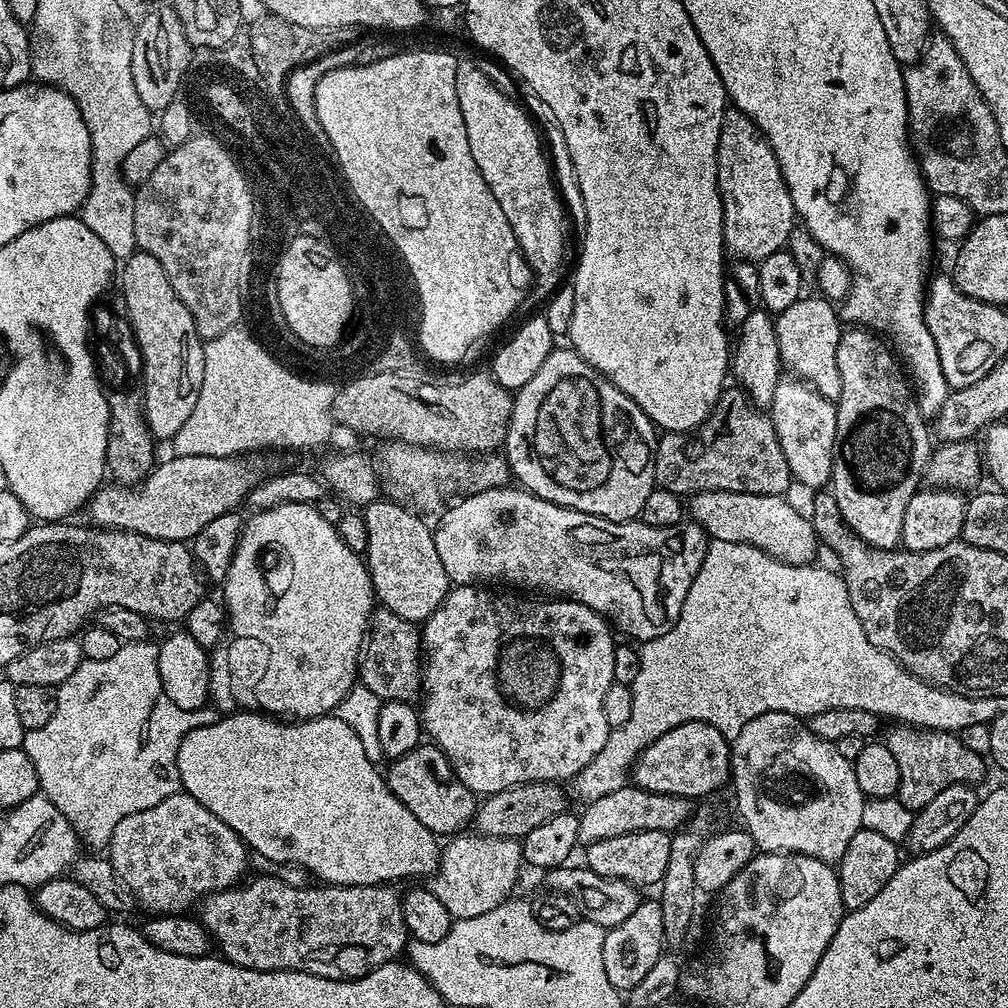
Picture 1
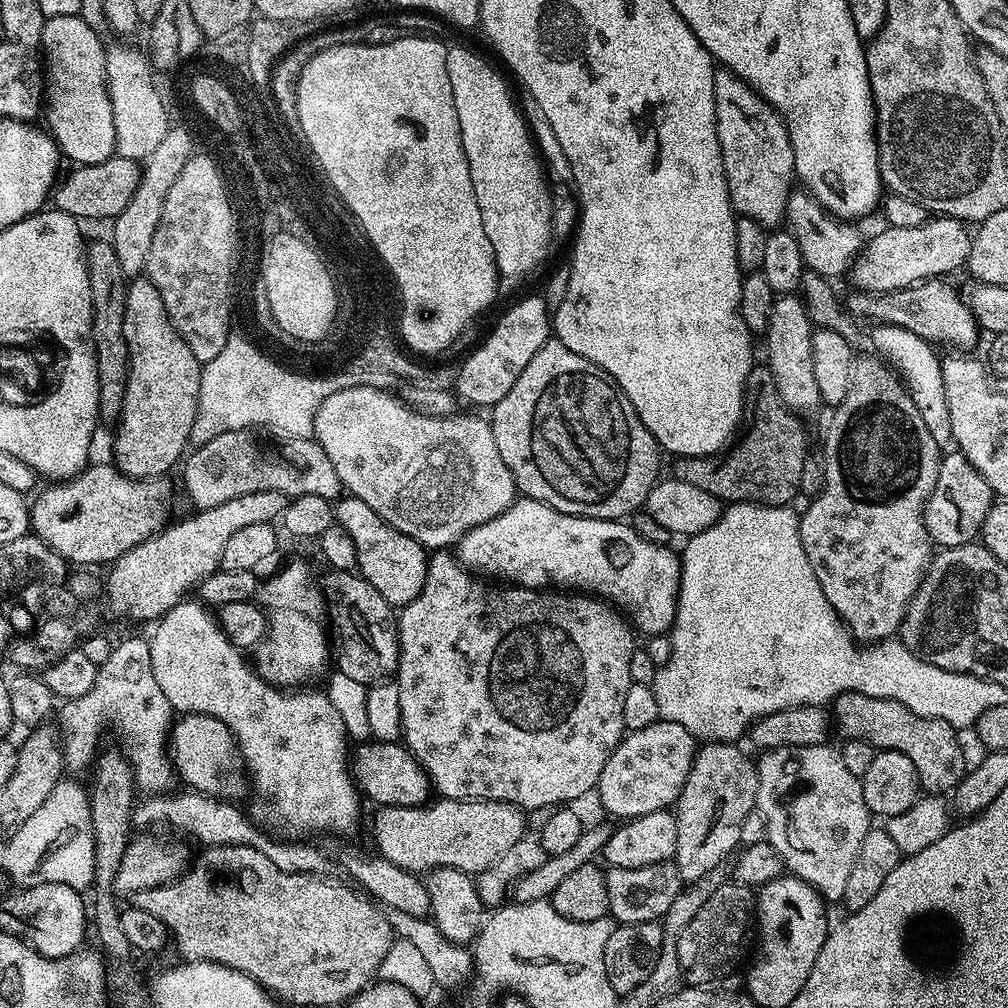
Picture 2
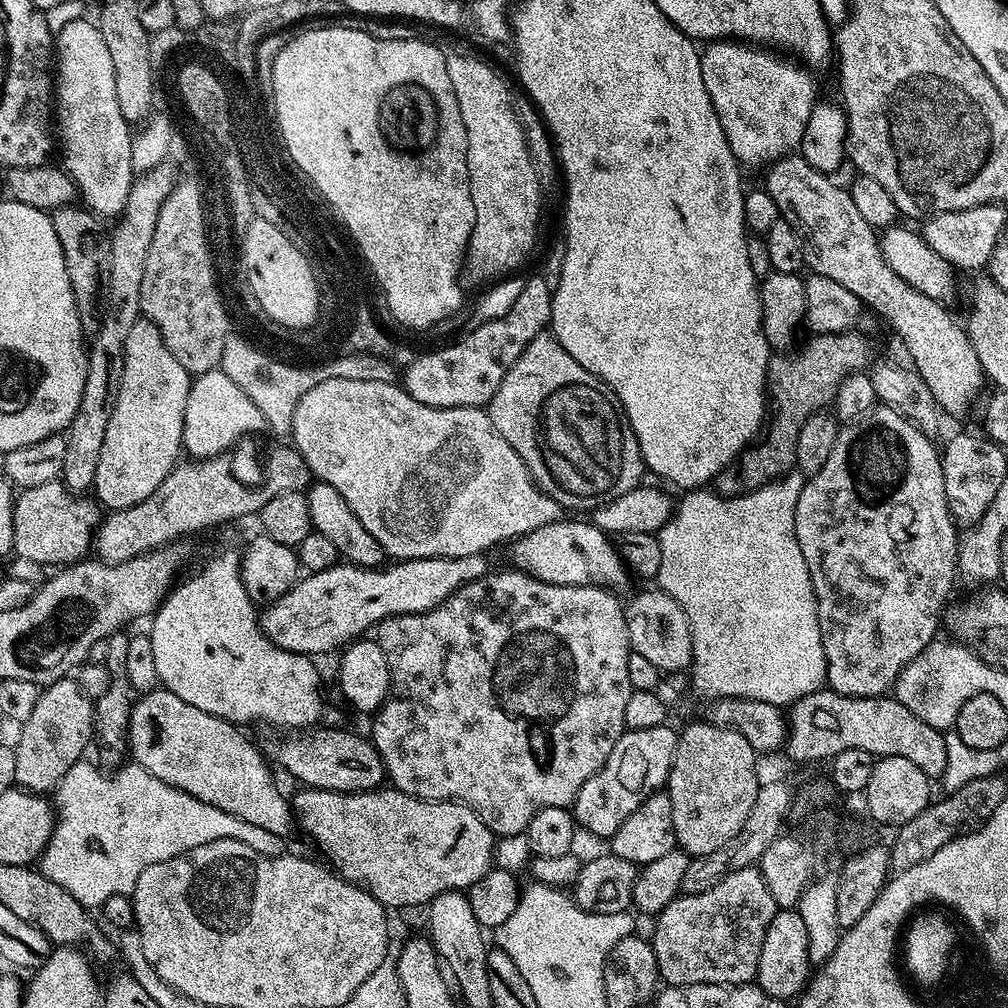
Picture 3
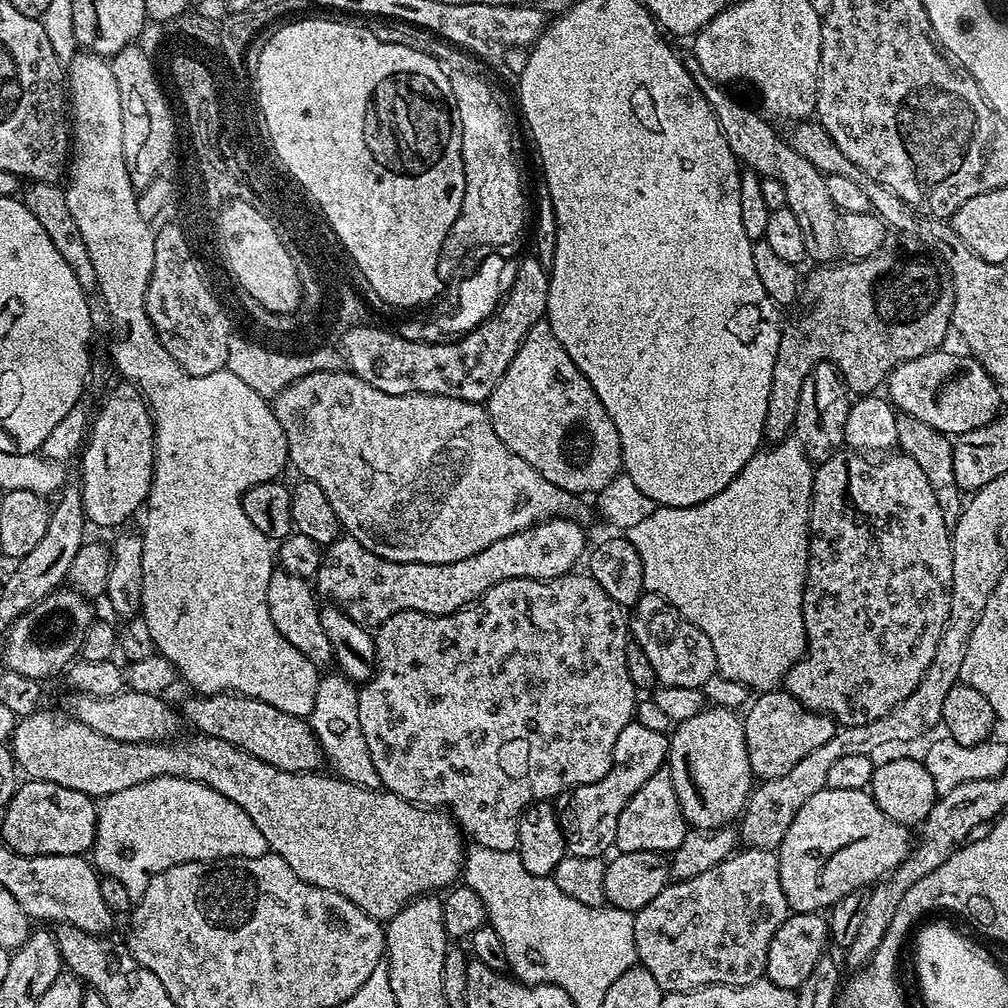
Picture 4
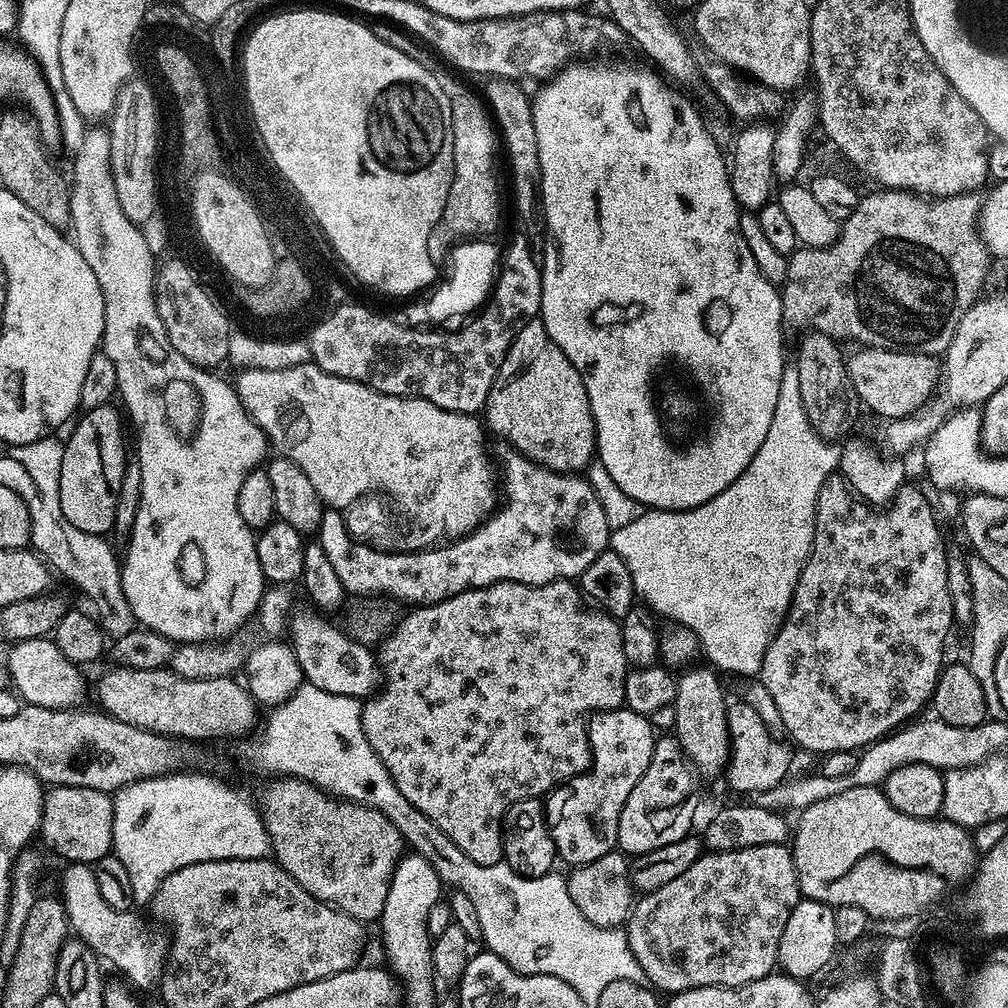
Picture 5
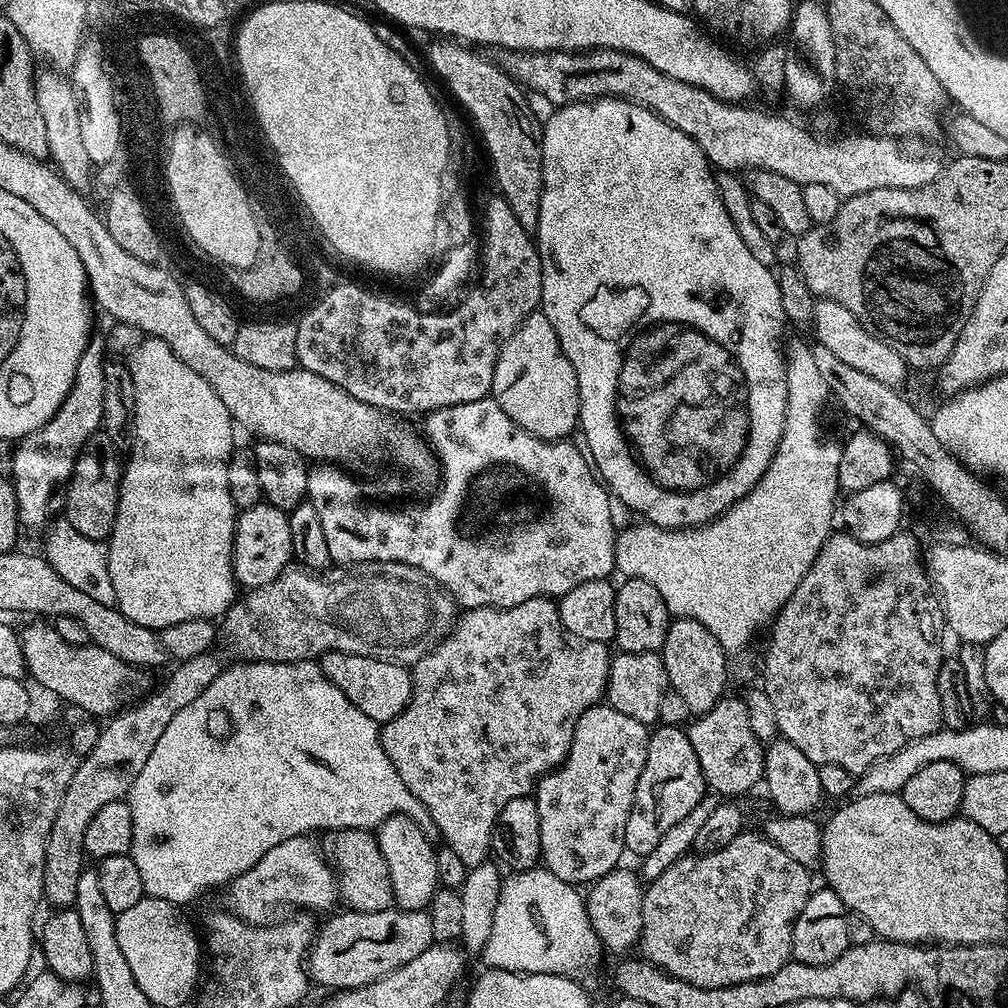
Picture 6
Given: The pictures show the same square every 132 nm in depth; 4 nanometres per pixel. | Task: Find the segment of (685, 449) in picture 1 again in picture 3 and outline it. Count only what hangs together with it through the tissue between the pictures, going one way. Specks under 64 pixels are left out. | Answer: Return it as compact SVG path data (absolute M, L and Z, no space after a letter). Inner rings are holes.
M860 330L835 332L833 336L812 334L807 338L809 340L795 350L769 355L764 383L764 422L756 433L756 439L716 476L714 491L717 496L750 494L793 471L796 468L798 434L802 434L806 418L817 410L827 409L835 401L836 391L843 380L853 372L867 369L874 360L872 344Z

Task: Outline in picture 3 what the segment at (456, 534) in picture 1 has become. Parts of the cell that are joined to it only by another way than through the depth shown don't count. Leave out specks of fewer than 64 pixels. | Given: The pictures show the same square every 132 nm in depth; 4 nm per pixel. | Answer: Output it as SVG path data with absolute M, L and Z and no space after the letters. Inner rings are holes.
M561 518L553 524L538 526L511 545L512 560L517 569L551 584L593 584L595 588L620 590L630 577L623 555L616 553L609 533L584 520Z

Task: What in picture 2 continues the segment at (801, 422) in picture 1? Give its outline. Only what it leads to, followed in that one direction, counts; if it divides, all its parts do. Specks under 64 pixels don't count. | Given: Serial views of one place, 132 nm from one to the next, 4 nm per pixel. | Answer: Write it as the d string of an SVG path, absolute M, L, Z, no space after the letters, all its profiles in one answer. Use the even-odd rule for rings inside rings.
M796 294L777 295L772 301L772 309L768 315L766 366L772 372L774 386L782 402L797 414L812 412L822 404L818 390L818 378L814 378L813 335L814 325L808 319L804 300Z

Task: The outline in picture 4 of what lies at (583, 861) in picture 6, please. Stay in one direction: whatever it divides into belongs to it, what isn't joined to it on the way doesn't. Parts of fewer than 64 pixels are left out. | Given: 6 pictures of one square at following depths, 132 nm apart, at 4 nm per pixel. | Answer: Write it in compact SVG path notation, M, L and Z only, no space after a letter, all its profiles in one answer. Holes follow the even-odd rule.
M635 722L626 726L622 734L618 734L618 742L614 742L614 758L612 769L598 782L583 784L571 789L563 801L564 812L559 813L560 829L564 835L564 847L573 856L582 858L603 857L607 848L616 843L616 823L618 814L634 798L636 791L659 768L665 767L668 759L669 737L658 730L650 730Z

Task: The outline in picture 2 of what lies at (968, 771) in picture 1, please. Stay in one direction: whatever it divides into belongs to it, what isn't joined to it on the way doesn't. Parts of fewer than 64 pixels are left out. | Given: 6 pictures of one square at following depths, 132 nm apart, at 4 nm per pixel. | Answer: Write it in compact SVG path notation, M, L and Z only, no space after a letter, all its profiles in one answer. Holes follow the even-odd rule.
M843 692L837 696L834 701L836 707L836 722L834 724L840 727L841 737L850 740L865 740L873 744L877 750L885 752L901 752L914 762L914 770L918 770L921 789L927 792L944 792L951 793L956 784L965 774L964 759L962 758L962 746L958 746L956 737L957 729L950 726L950 722L942 722L942 718L926 718L906 710L902 702L894 702L886 698L874 698L866 694L857 692Z

